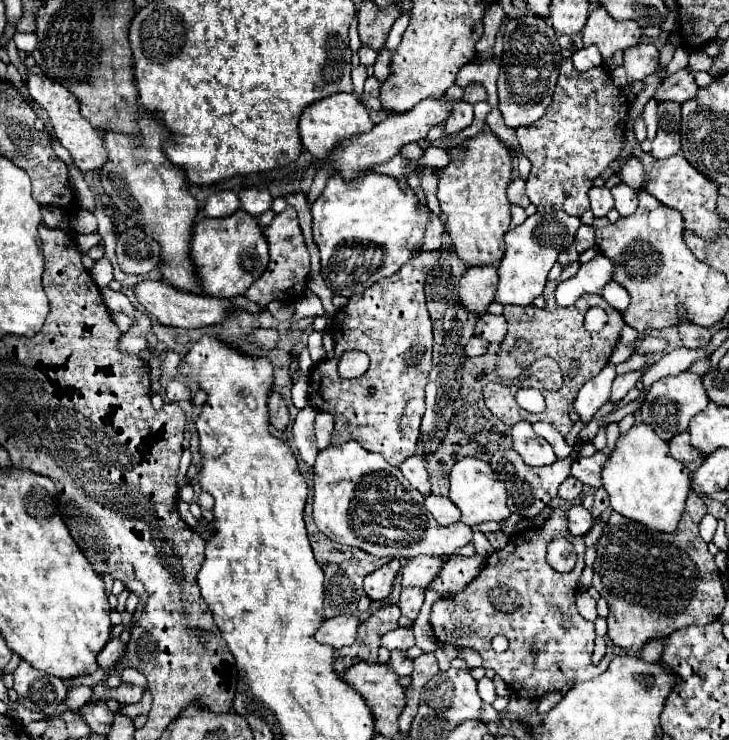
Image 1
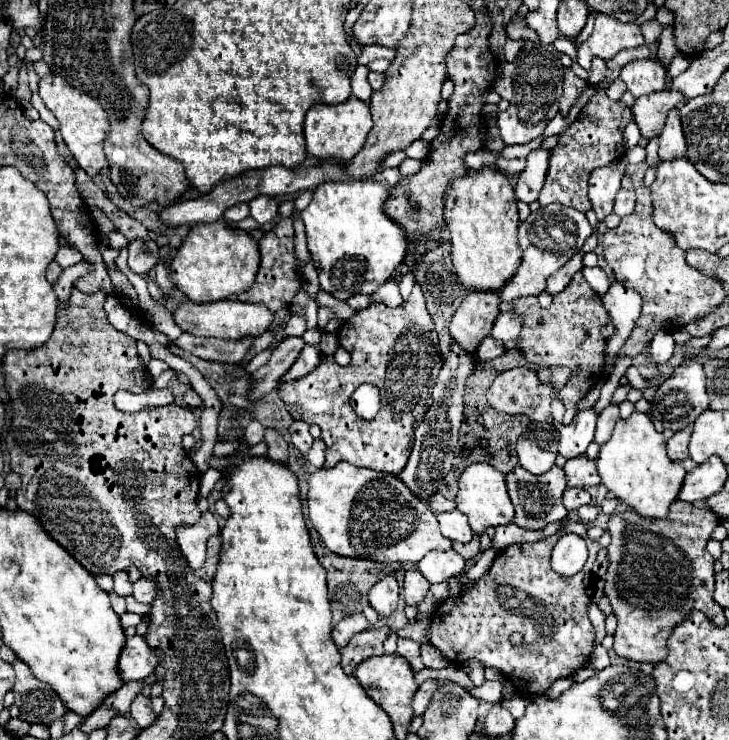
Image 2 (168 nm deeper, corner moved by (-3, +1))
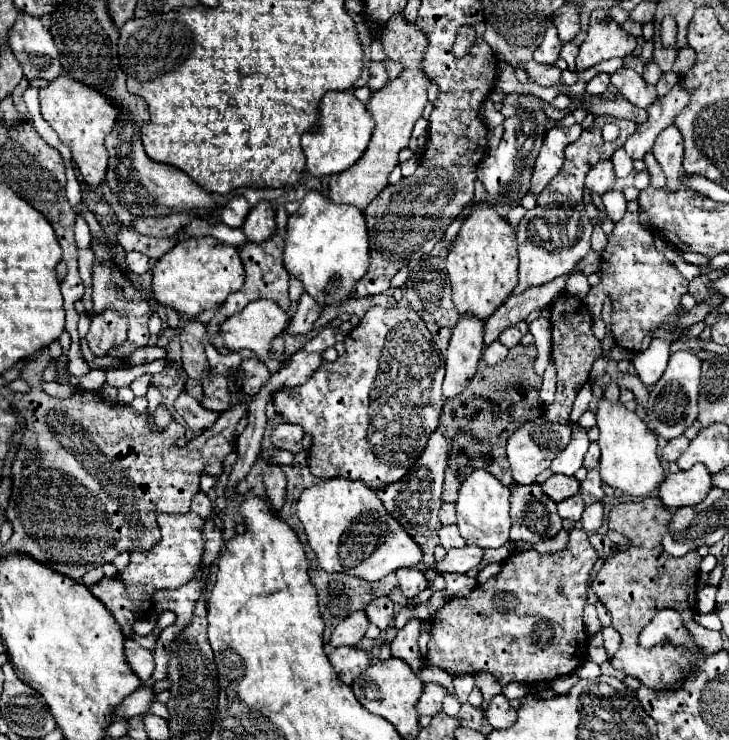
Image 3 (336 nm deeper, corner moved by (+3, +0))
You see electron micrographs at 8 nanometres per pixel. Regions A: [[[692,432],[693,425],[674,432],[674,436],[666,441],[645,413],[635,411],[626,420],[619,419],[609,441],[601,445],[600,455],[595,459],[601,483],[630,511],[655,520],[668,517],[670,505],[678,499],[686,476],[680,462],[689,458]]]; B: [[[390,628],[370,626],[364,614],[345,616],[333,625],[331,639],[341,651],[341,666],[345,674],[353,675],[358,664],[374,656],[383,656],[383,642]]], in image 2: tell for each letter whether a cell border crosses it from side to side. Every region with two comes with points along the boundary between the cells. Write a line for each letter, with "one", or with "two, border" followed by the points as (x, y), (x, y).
A: two, border (667, 441), (666, 454), (673, 461), (679, 462)
B: two, border (370, 626), (356, 633), (340, 650)

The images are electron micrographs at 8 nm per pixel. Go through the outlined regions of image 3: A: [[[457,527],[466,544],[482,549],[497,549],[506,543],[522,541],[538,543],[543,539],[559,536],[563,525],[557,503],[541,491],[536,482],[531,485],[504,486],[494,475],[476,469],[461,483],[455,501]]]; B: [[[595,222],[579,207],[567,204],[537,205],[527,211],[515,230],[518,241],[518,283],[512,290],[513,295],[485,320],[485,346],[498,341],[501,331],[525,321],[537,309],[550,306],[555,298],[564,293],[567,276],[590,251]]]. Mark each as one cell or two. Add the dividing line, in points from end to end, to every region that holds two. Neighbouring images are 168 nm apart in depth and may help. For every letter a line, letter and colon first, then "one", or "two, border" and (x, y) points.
A: two, border (511, 486), (508, 512), (510, 515), (508, 535), (511, 541)
B: two, border (566, 276), (559, 276), (542, 285), (530, 286), (518, 294), (513, 294)

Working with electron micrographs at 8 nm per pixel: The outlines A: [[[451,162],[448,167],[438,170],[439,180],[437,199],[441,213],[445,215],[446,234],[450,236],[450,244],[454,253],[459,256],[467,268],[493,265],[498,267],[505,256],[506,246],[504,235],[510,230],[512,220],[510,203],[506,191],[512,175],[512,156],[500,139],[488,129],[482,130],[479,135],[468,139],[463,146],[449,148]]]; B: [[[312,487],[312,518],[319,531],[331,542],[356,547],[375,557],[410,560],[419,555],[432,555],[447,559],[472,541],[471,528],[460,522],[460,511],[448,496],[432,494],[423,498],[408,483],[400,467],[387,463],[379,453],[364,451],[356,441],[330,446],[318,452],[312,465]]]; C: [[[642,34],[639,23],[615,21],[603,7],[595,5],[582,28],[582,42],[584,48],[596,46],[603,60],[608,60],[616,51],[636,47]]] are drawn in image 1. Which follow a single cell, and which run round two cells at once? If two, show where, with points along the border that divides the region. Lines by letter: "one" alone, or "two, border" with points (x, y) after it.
A: one
B: two, border (424, 498), (424, 507), (440, 524), (450, 525), (457, 521), (459, 522)
C: one

